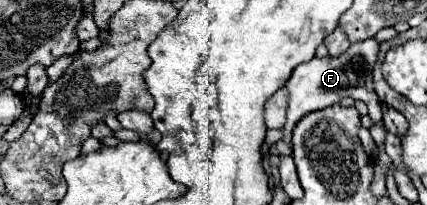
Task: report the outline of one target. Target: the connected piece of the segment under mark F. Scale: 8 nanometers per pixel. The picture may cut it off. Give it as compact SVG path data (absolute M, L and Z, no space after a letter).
M370 38L366 42L358 42L350 46L338 58L332 58L332 56L312 58L310 62L300 64L284 86L288 90L288 112L286 112L286 124L282 126L284 142L292 144L292 130L306 114L314 110L322 110L326 106L334 106L338 100L348 96L354 100L362 100L370 110L370 118L374 122L382 122L382 106L372 88L372 68L376 62L376 54L378 54L378 42Z

